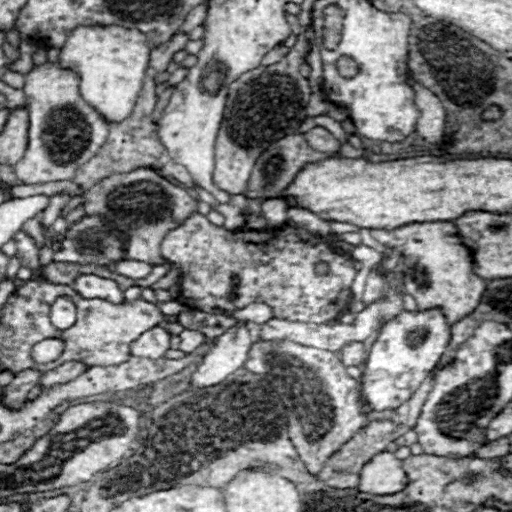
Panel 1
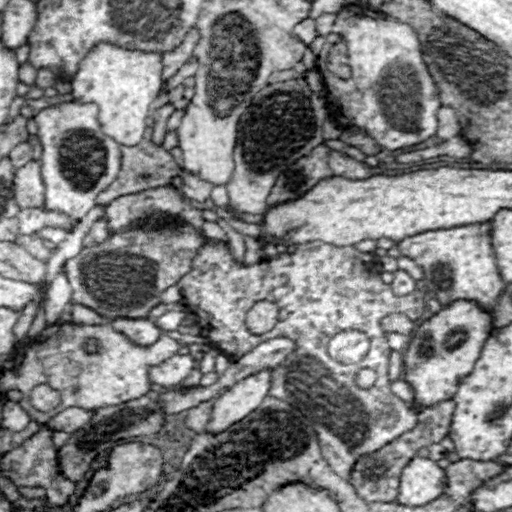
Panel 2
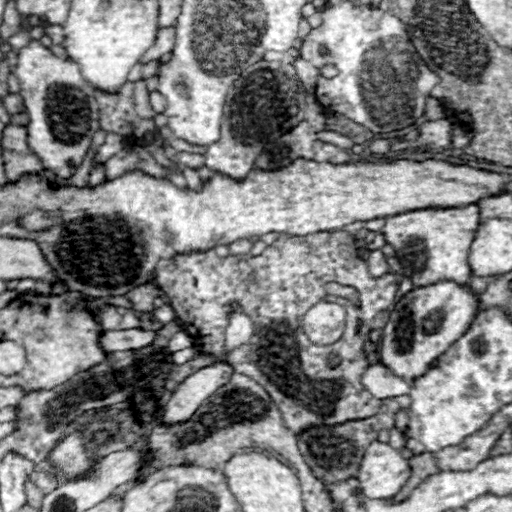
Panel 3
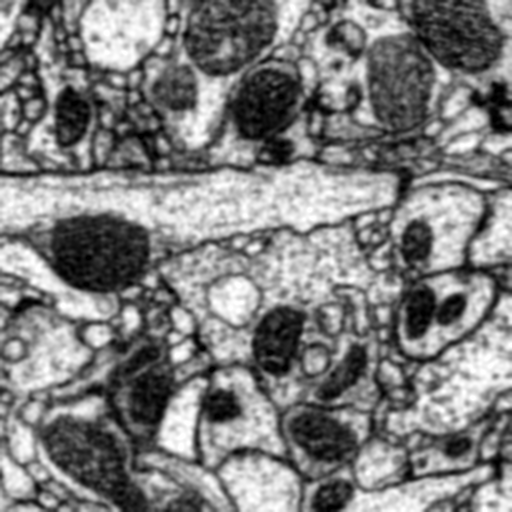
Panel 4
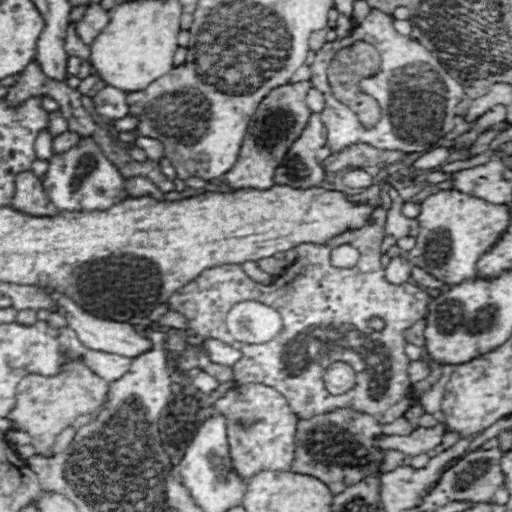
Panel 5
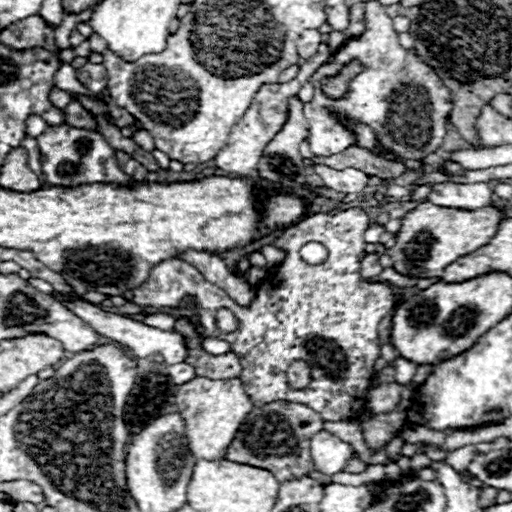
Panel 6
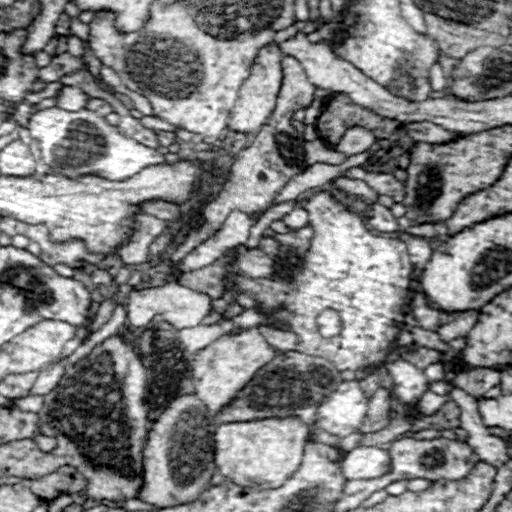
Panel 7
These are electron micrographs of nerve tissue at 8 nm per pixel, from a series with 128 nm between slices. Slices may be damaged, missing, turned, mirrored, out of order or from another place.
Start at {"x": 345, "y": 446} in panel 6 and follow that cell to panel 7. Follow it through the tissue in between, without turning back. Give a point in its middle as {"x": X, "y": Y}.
{"x": 341, "y": 414}

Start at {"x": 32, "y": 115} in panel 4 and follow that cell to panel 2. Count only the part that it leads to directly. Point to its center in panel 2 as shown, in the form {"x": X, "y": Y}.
{"x": 23, "y": 153}

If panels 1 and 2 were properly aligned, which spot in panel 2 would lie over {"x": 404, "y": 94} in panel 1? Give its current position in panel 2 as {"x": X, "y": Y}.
{"x": 416, "y": 106}

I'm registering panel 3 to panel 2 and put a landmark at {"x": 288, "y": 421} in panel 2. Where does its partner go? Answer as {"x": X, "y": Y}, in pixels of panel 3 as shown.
{"x": 257, "y": 397}

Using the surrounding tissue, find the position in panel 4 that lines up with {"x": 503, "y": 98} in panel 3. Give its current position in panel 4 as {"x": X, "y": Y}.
{"x": 509, "y": 101}

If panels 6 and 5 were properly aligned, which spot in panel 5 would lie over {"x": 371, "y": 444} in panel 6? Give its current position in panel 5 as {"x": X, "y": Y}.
{"x": 418, "y": 431}

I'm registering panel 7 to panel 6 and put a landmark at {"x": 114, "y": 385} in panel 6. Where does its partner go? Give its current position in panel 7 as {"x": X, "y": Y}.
{"x": 128, "y": 362}

